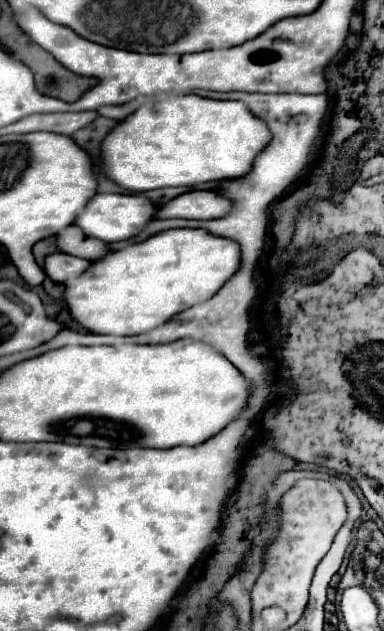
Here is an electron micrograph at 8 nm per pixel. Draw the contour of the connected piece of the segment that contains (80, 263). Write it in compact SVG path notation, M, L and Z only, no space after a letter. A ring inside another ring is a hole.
M55 252L55 254L45 256L43 270L53 282L61 284L61 282L67 282L67 280L83 274L87 270L87 266L89 266L89 262L83 258L75 258L75 256L63 254L63 252Z

